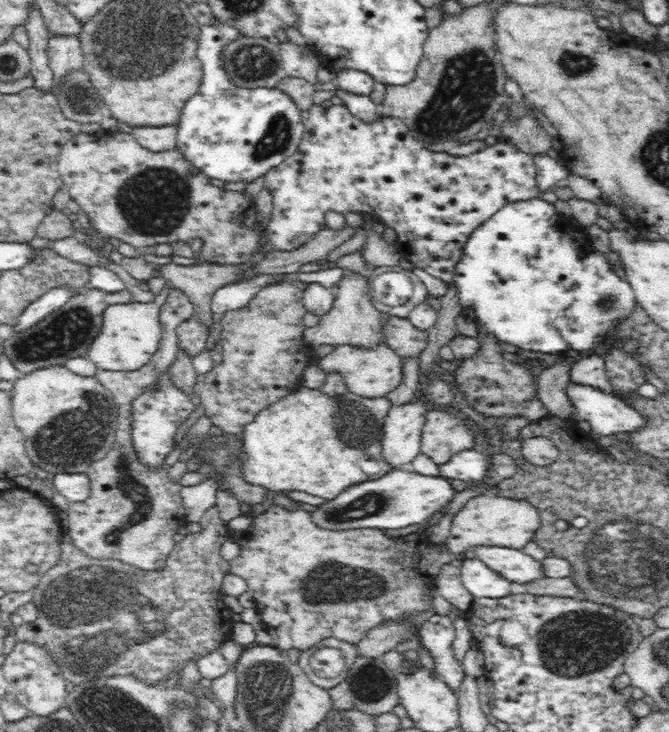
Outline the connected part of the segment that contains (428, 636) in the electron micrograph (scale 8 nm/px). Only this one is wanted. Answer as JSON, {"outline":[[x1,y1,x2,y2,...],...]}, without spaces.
{"outline":[[437,614,430,616,418,632,420,644,434,659,435,672,452,692,456,692,465,678,465,672,454,657,453,641,456,632,451,617]]}

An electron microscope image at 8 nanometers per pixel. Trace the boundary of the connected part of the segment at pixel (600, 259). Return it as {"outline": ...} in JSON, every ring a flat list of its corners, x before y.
{"outline":[[539,197,523,200,518,202,508,203,506,206,500,208,493,214,486,222,482,222,480,226,476,227,476,230,472,231,472,234,468,236,468,240,464,244,464,250,458,260,455,268,455,274,452,276,451,284,455,286,455,292,458,296,458,301,461,302,461,307,469,315,471,319,480,321,481,326,488,332,490,336,496,337,499,342,508,342,508,344,514,344,517,348,522,350,528,350,533,352,546,352,546,354,554,355,556,352,566,352,566,350,584,350,584,352,592,352,604,338,604,334,612,328,620,328,618,322,620,318,628,318,632,312,639,306,638,300,636,300,635,291,628,281,620,280,610,264,606,262,606,258,602,254,596,252,596,258,590,258,590,250,586,252,584,248,586,246,560,246,568,232,572,232,572,226,570,219,564,215,560,215,554,205]]}

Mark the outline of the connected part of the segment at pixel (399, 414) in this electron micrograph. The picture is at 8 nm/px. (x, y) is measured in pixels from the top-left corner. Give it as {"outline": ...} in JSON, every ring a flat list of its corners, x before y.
{"outline":[[410,401,406,404,391,405,384,419,384,436,380,440,381,460,391,468,410,467,411,462,421,452,421,434,426,412,430,410,423,401]]}

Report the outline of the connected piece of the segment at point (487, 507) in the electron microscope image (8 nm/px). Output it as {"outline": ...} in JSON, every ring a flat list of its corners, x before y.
{"outline":[[482,494,466,502,464,508,454,516,450,536,447,537,447,548,454,554,471,552,478,546,498,546,523,550,524,544,543,526,538,510,524,500,500,497,499,494]]}

